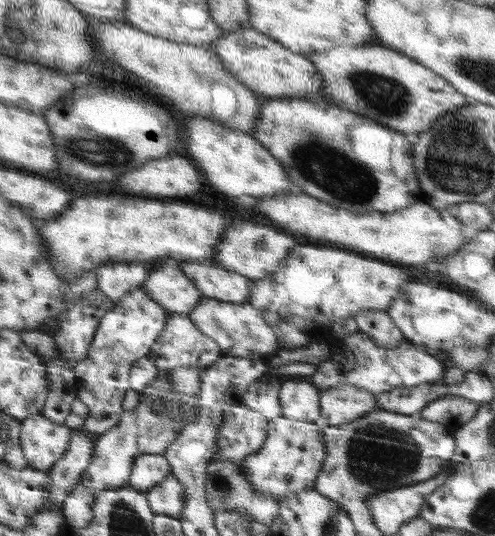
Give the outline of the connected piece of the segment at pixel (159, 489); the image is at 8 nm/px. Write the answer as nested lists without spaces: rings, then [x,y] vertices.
[[[170,474],[158,486],[145,491],[148,506],[155,514],[178,518],[184,508],[185,494],[182,483]]]

